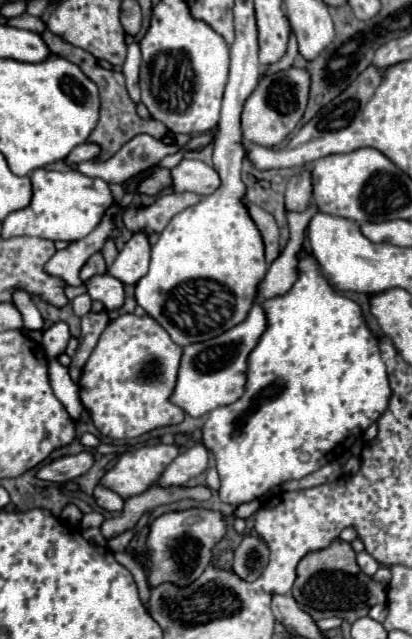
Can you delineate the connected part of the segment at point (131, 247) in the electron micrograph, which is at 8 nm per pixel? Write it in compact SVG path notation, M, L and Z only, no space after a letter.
M139 230L123 246L117 260L113 262L113 266L107 272L111 276L119 278L123 284L137 284L147 272L149 252L151 252L149 236L143 230Z

